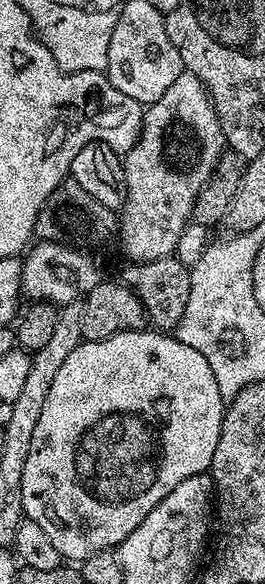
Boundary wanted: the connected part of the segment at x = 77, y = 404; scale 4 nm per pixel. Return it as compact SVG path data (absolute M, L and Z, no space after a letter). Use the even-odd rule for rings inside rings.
M145 328L142 330L131 330L130 332L118 332L118 336L110 336L106 340L98 340L97 342L81 342L80 346L74 348L74 352L70 352L69 358L63 362L58 376L54 376L54 384L50 384L50 392L46 395L46 405L42 408L42 417L39 418L38 425L34 428L34 440L30 440L30 456L26 456L26 469L22 472L24 516L34 520L34 524L38 524L38 528L42 528L42 532L46 532L46 536L50 536L50 541L54 543L54 548L58 548L60 557L64 560L72 560L68 558L83 560L89 558L94 552L102 552L103 550L119 547L120 543L126 540L126 536L130 536L130 532L134 532L134 528L138 528L138 524L142 524L142 520L146 520L146 516L150 516L152 509L166 495L174 492L174 488L178 488L178 484L182 484L182 480L190 480L190 476L203 474L211 467L214 460L214 448L218 448L218 436L222 428L225 409L226 400L218 392L218 380L214 380L214 372L210 372L210 364L206 364L206 356L202 356L202 352L198 352L198 348L194 348L190 344L182 344L182 340L178 340L171 333L161 332L155 328Z

